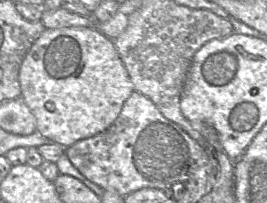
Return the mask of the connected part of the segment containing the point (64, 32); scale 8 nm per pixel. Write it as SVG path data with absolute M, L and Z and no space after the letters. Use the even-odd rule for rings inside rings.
M92 26L78 28L45 29L41 36L32 45L21 64L19 72L19 82L21 88L21 98L24 100L24 102L36 118L36 131L42 136L51 140L53 143L58 144L65 149L80 140L93 137L108 129L119 116L125 101L135 91L127 69L125 68L115 47L114 40L110 39L97 28ZM46 103L52 103L54 105L54 110L52 112L46 109Z

